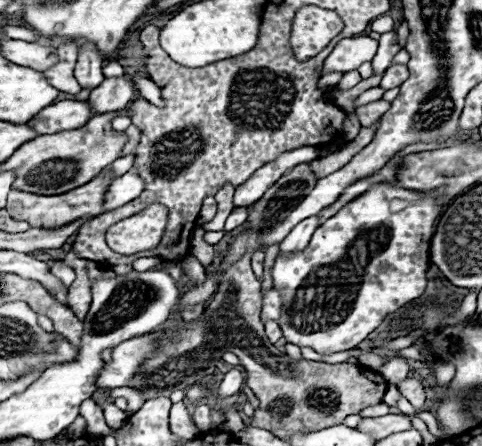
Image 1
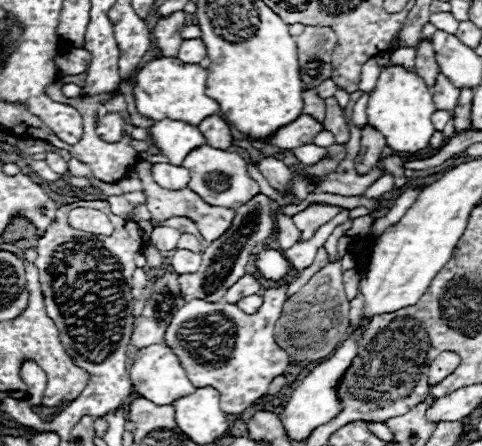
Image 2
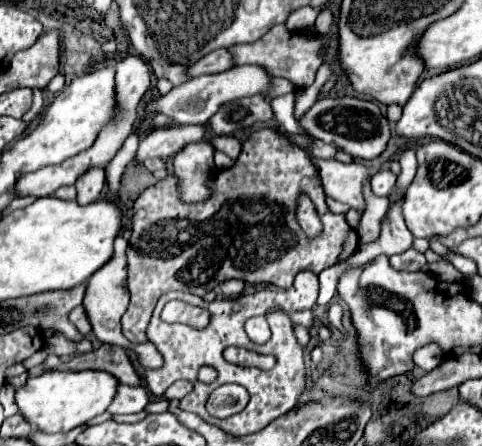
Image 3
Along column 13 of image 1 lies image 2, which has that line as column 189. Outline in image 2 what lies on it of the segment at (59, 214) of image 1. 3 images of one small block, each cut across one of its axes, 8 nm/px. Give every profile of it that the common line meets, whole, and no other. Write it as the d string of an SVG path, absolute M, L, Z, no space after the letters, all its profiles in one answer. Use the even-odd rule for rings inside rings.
M140 158L136 162L136 166L132 168L132 172L140 178L142 182L142 188L146 192L146 202L148 202L148 208L150 208L150 214L152 214L152 224L156 224L158 220L166 220L170 216L188 216L192 218L196 224L198 224L198 230L202 234L202 238L210 244L212 240L218 240L232 224L236 212L232 208L222 208L222 206L210 206L208 202L204 202L196 192L192 190L182 190L182 192L164 192L154 180L152 180L152 174L148 172L148 162L150 160L144 160Z

